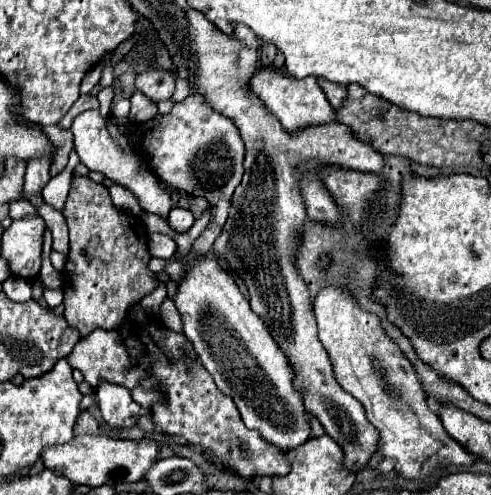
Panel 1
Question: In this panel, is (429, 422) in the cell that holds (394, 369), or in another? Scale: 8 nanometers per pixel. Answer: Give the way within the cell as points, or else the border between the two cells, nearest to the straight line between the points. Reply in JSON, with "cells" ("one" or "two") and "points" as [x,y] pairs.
{"cells":"one","points":[[408,396]]}

